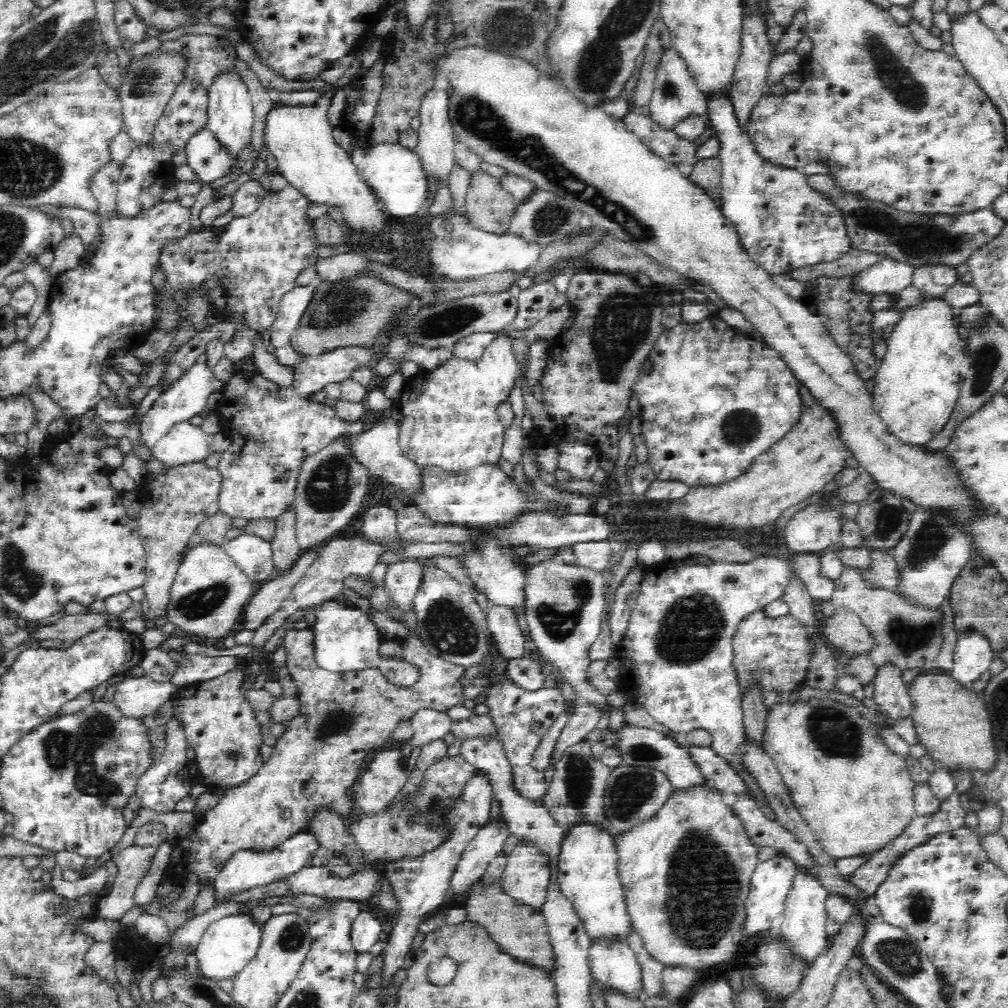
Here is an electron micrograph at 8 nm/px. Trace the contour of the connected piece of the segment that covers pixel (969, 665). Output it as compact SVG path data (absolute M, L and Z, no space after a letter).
M975 632L958 634L958 644L953 654L953 667L950 676L960 686L970 687L992 664L994 655L985 638Z

